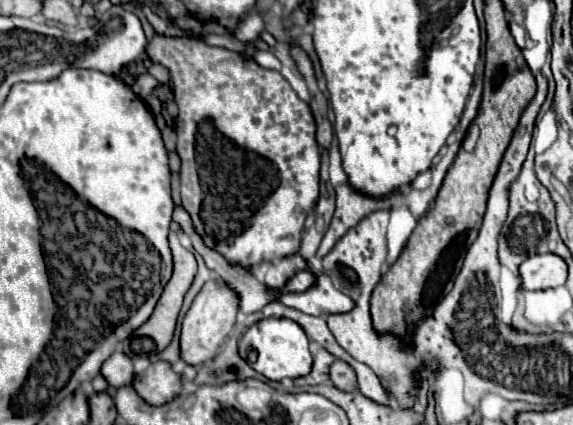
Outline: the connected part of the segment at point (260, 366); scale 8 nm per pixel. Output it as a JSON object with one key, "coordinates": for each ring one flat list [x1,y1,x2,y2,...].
{"coordinates":[[263,319,257,321,253,327,239,341,241,357,261,375,271,381,281,381,285,377,297,379,305,377,311,371,311,353,309,353,309,339,305,331,291,319]]}

